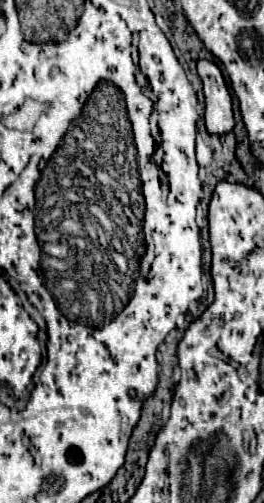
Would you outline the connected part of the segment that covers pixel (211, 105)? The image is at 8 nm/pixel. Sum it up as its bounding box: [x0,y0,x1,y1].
[197,60,235,134]

